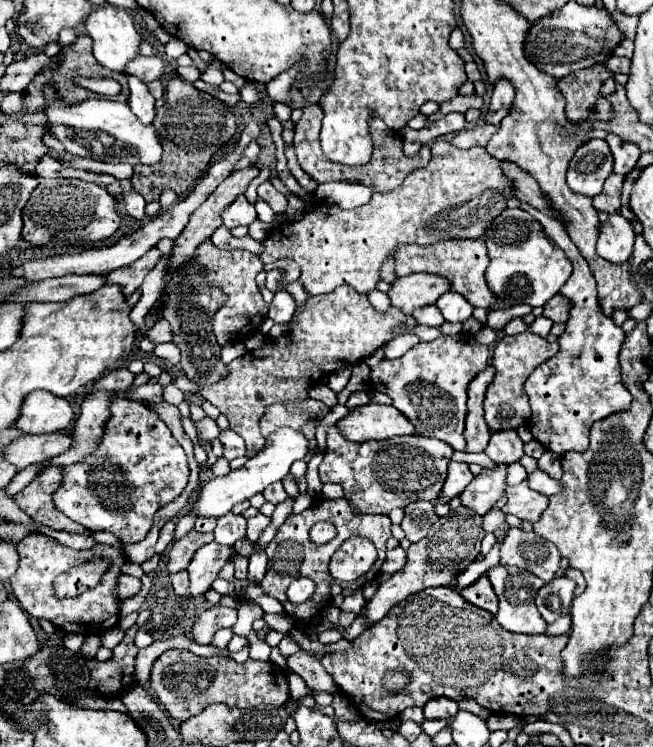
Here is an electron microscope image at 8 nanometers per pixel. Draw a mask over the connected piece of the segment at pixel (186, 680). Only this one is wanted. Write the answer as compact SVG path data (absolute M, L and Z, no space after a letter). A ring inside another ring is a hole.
M170 649L156 659L150 673L150 689L156 699L166 707L166 711L178 721L190 719L212 703L254 709L260 703L282 707L290 699L284 669L280 669L272 661L248 659L246 663L236 663L234 659L218 655L198 657L186 649Z

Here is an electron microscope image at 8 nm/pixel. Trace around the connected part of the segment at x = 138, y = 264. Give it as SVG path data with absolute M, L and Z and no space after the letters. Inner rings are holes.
M154 247L144 257L140 257L138 261L134 261L132 265L126 265L126 267L120 267L120 269L108 273L106 275L108 283L120 285L124 289L124 295L128 297L128 295L132 295L142 285L146 273L156 267L156 263L158 263L160 257L162 257L162 253Z

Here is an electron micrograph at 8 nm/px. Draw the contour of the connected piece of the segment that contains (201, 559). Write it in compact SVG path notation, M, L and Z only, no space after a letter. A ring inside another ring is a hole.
M216 541L200 547L188 567L190 585L184 599L196 599L204 595L210 589L212 581L218 577L220 569L228 563L228 555L230 555L230 547L224 547Z

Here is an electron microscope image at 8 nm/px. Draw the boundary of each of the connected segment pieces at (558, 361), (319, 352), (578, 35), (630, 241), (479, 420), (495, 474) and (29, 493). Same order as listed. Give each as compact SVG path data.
M520 203L520 209L528 211L536 221L542 223L546 235L566 253L566 257L572 261L572 267L574 267L572 277L564 283L564 287L559 291L574 305L570 309L566 333L560 335L560 351L552 359L548 359L546 363L542 363L536 369L536 375L532 373L524 385L524 389L530 397L530 407L532 407L532 417L528 421L528 429L544 449L548 449L556 455L562 455L566 451L586 451L588 449L588 431L590 431L592 423L598 419L604 419L612 413L624 411L630 405L630 393L624 389L624 385L620 381L620 363L618 363L618 353L620 353L620 347L622 347L626 333L610 317L600 313L600 309L598 309L600 305L596 301L596 281L594 281L584 257L580 257L580 253L576 253L576 245L572 245L572 241L568 241L568 233L564 233L564 227L560 225L560 221L534 209L528 203Z
M338 287L332 293L310 297L296 309L294 321L296 325L290 333L266 337L260 349L236 357L228 365L228 373L222 381L200 389L202 397L228 417L230 429L246 441L246 457L254 457L264 447L266 439L260 435L258 423L268 405L278 401L308 399L306 387L310 387L310 383L320 381L324 375L330 375L340 367L364 361L378 347L398 335L398 325L406 325L408 329L416 327L412 315L404 315L396 307L380 313L370 305L364 293L358 293L352 287Z
M570 1L554 15L536 21L526 39L526 57L530 61L558 61L558 67L568 63L568 73L604 63L612 51L620 45L624 33L604 7L586 7Z
M608 215L608 221L600 229L598 237L598 255L610 263L626 263L632 255L632 247L634 247L634 229L630 221L624 219L622 215Z
M488 365L480 377L472 381L472 387L468 387L468 415L466 415L466 453L480 453L486 449L490 441L490 429L484 421L484 411L482 411L482 401L486 393L486 385L494 377L494 367Z
M500 465L500 469L488 471L484 469L480 477L474 477L474 481L460 493L462 507L472 509L476 515L484 517L494 503L502 497L506 485L506 465Z
M46 469L40 477L36 477L36 481L32 481L32 485L16 495L16 503L26 515L52 529L88 535L88 529L70 521L52 505L52 493L56 491L56 485L60 485L60 469Z

